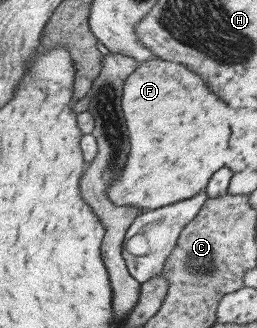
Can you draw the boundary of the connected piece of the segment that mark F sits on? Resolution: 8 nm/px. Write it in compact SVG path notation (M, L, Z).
M158 57L140 63L126 79L121 106L132 149L122 173L106 188L106 195L114 205L132 205L147 211L190 199L204 192L214 173L224 168L230 139L230 127L224 119L228 109L206 89L200 77L184 65Z

